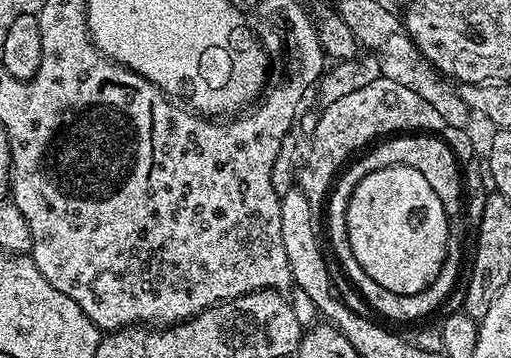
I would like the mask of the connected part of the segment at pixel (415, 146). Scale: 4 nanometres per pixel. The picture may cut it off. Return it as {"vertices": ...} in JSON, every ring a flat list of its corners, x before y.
{"vertices":[[395,134,375,143,369,150,363,151,337,177,336,183,333,185,335,188,334,193,330,196,330,209,326,212,326,228,330,231,330,244,334,247,335,258,342,263,347,278,358,287,359,294,383,316,383,318,381,317,383,321,395,320,398,324,410,324,413,320,422,320,425,316,432,315,434,311,437,313,455,284,459,283,460,276,458,276,457,266,453,262,447,262,443,264,440,274,436,274,434,281,423,292,392,294,381,288,376,282,372,282,372,278,368,278,368,274,360,266,360,262,356,262,350,249,350,240,346,236,346,203,350,201,352,190,362,178,388,166,412,166,412,170,420,170,420,174,424,174,428,186,432,186,432,190,436,190,436,198,440,198,440,202,447,210,463,207,464,188,462,190,462,176,458,173,460,163,457,157,454,156,452,149,446,145,445,141,434,134]]}

